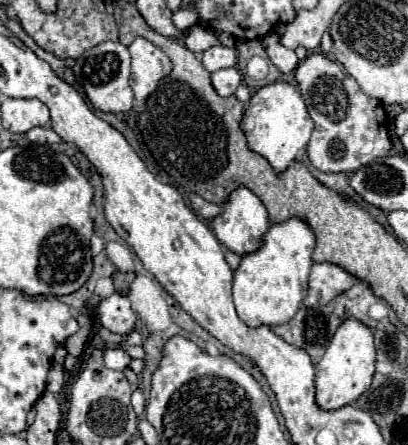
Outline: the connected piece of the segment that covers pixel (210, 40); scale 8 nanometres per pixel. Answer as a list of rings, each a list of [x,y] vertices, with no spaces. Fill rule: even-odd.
[[[195,24],[189,28],[184,44],[194,53],[202,53],[210,47],[220,45],[220,40],[207,27]]]

